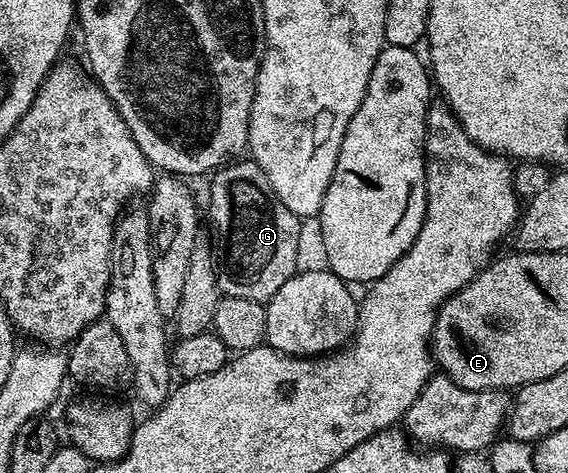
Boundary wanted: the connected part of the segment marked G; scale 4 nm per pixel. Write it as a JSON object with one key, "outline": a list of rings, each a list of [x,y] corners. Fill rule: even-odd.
{"outline":[[[252,160],[234,161],[232,164],[226,165],[224,168],[218,169],[212,175],[213,183],[209,186],[209,222],[213,225],[213,234],[217,237],[215,241],[215,261],[217,264],[217,288],[222,295],[227,298],[242,298],[243,300],[255,300],[262,304],[268,303],[271,296],[275,296],[275,292],[279,292],[279,288],[283,288],[283,284],[287,284],[287,280],[292,274],[298,273],[297,253],[301,250],[301,226],[302,223],[291,212],[291,208],[286,208],[283,200],[279,200],[279,196],[275,196],[275,192],[271,188],[271,184],[267,184],[267,176],[263,176],[263,172],[252,162]]]}

